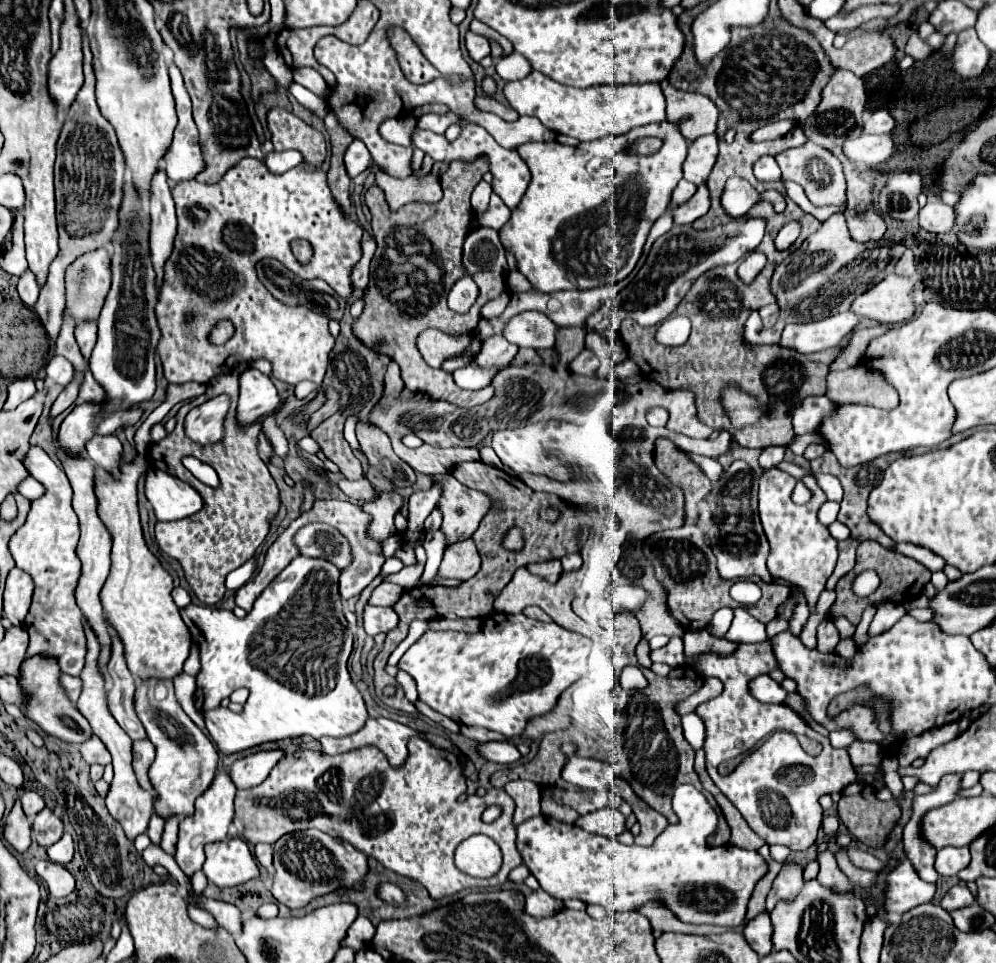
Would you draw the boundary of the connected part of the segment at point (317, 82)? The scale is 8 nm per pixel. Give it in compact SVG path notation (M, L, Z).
M295 68L293 70L293 80L327 102L329 88L327 88L327 82L323 80L323 76L317 70L313 70L313 68Z

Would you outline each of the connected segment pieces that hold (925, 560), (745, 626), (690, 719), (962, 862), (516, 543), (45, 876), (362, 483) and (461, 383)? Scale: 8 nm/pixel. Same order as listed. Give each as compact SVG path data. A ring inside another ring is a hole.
M899 542L899 544L895 544L893 550L899 552L899 554L907 554L907 556L915 558L917 562L921 563L925 568L929 568L931 572L943 570L943 566L945 566L945 560L943 558L931 552L931 550L921 548L921 546L913 546L913 544L907 544L907 542Z
M735 608L735 618L731 622L731 628L729 632L725 634L727 640L733 640L733 642L745 642L745 638L755 638L757 642L765 640L767 634L765 634L765 624L759 624L757 618L753 618L745 608Z
M691 712L691 714L685 714L683 718L683 734L687 738L687 742L697 750L703 746L703 740L705 740L705 724L701 720L699 714Z
M961 846L961 848L941 848L937 852L937 862L935 868L941 876L957 876L967 864L969 864L971 856L969 856L969 848Z
M515 528L515 530L511 530L505 538L503 538L503 546L508 550L521 550L521 532Z
M39 862L35 866L37 874L41 876L41 880L45 880L49 892L57 898L63 898L63 896L69 896L73 890L75 890L75 880L73 876L69 874L67 868L63 868L61 864L55 864L55 862Z
M361 478L361 480L339 480L337 486L343 490L343 494L347 494L349 498L359 500L359 502L371 500L377 494L365 478Z
M465 366L453 372L453 380L457 382L459 388L469 388L469 390L477 390L477 388L485 388L491 378L497 374L497 370L501 370L503 366L493 366L493 368L475 368L475 366Z

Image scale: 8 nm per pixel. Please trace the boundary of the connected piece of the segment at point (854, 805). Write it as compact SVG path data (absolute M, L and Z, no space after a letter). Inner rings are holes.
M856 781L845 788L839 800L839 818L855 840L865 846L883 846L901 810L897 802L875 800L875 790L863 790L863 785Z

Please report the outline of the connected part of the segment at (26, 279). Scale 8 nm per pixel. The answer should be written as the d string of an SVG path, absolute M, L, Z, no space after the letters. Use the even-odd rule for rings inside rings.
M25 270L19 278L19 284L17 284L17 290L19 290L19 296L21 300L33 308L33 304L37 302L37 296L39 296L39 286L37 286L37 280L33 278L33 272L31 270Z

